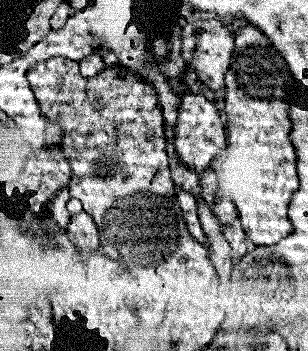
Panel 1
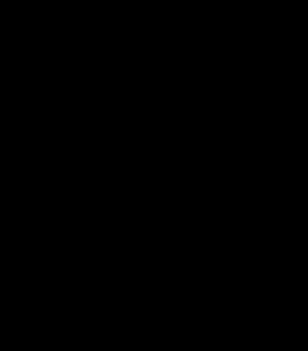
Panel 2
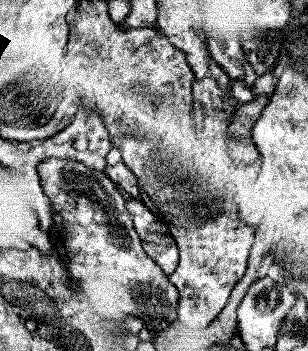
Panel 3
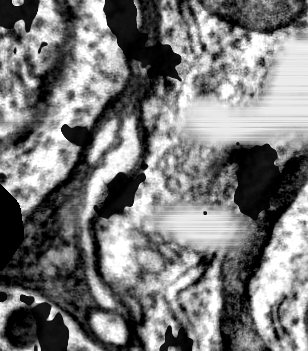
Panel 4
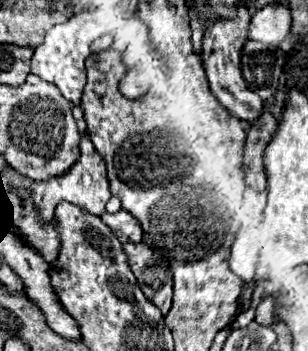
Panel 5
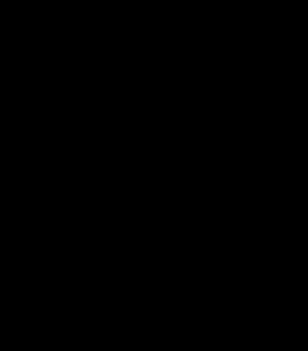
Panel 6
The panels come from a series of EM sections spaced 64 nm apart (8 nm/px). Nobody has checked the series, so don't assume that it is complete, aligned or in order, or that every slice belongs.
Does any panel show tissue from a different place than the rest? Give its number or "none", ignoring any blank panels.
4

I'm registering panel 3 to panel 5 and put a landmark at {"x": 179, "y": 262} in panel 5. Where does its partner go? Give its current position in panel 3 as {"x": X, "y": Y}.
{"x": 180, "y": 229}

